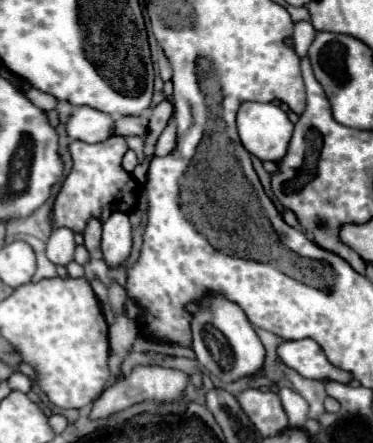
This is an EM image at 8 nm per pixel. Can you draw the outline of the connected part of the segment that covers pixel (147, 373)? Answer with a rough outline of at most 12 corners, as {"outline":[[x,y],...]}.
{"outline":[[135,366],[93,404],[107,418],[145,400],[177,400],[189,376]]}

